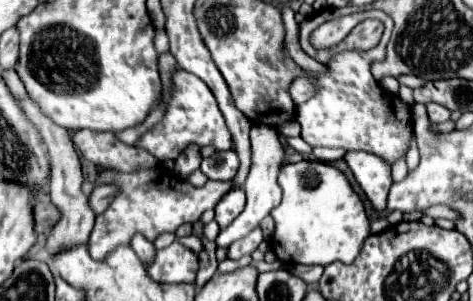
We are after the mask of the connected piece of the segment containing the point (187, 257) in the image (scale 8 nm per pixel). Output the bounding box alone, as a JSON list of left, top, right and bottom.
[145,241,197,283]

